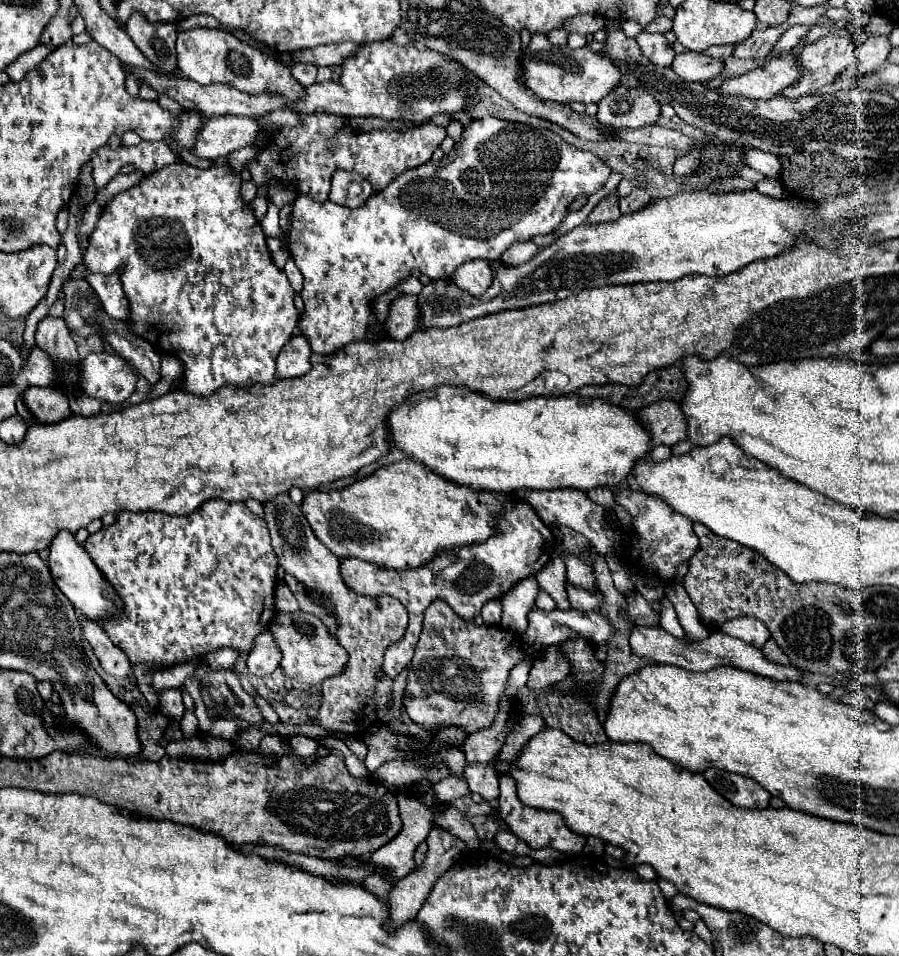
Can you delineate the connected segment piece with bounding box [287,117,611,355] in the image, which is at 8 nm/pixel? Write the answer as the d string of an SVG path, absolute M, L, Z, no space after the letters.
M483 117L483 119L473 119L463 127L463 135L459 139L459 143L455 143L455 147L451 149L451 153L443 155L441 161L427 161L411 171L405 171L403 175L397 175L385 189L375 191L371 195L371 199L367 199L367 203L363 203L357 209L349 209L349 207L339 207L337 203L325 201L319 203L307 195L297 195L295 199L295 211L293 211L293 219L291 219L291 235L287 237L287 249L291 251L291 257L295 259L295 265L299 267L299 271L303 273L303 303L305 303L305 313L301 317L301 331L303 335L309 339L313 353L321 353L327 355L331 351L337 351L339 347L353 343L353 341L377 341L381 339L383 333L383 325L377 323L377 319L371 313L371 301L389 291L393 285L397 285L401 279L405 279L413 269L419 269L423 275L427 275L431 281L439 281L439 279L449 279L455 271L455 267L459 267L465 261L471 259L491 259L497 261L499 255L513 243L517 241L527 241L533 235L549 235L553 233L565 219L565 215L569 213L569 205L577 195L593 195L595 191L599 191L605 181L611 175L611 167L607 167L607 163L603 163L603 159L599 159L595 153L591 151L583 151L577 149L575 145L565 143L557 133L553 131L545 131L541 133L541 137L533 135L531 141L517 133L517 131L509 131L509 121L497 119L497 117Z

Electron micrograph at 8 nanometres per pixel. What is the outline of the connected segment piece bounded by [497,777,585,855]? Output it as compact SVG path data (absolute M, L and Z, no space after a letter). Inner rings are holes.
M503 777L501 779L501 795L499 795L499 809L497 815L501 817L501 821L507 825L507 829L511 833L515 833L519 839L523 839L531 849L543 849L543 847L555 847L561 853L571 853L577 855L583 851L585 845L585 837L575 835L573 831L569 831L563 823L563 817L559 813L553 811L543 811L543 809L533 809L523 805L517 799L515 793L515 781L511 777Z

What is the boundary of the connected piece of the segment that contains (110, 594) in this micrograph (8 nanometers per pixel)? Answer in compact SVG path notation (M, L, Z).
M59 531L59 535L55 535L55 539L49 545L47 565L49 565L51 577L57 583L57 587L61 589L61 593L73 603L75 611L85 615L87 619L101 623L103 619L107 619L107 615L111 615L119 607L119 599L117 599L115 591L111 591L111 585L107 581L103 581L97 567L91 563L91 557L83 549L83 545L77 543L77 539L71 531Z

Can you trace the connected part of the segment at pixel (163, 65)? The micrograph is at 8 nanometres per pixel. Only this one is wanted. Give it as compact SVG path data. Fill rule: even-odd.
M133 11L125 31L133 43L163 71L175 71L175 35L173 23L149 23L139 11Z

